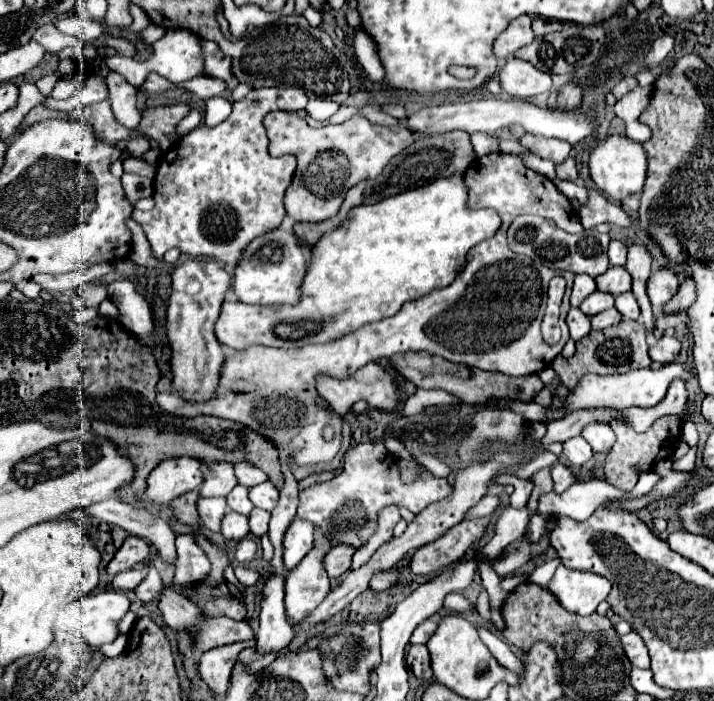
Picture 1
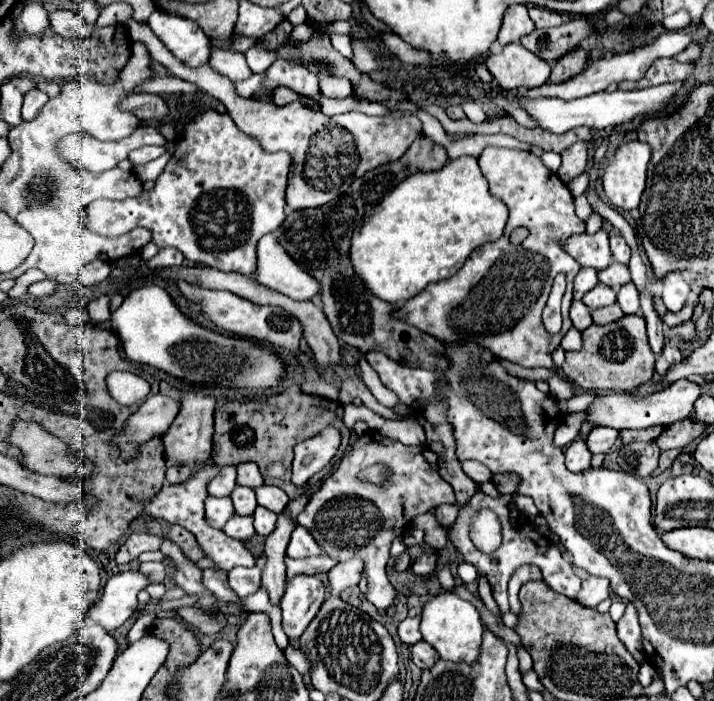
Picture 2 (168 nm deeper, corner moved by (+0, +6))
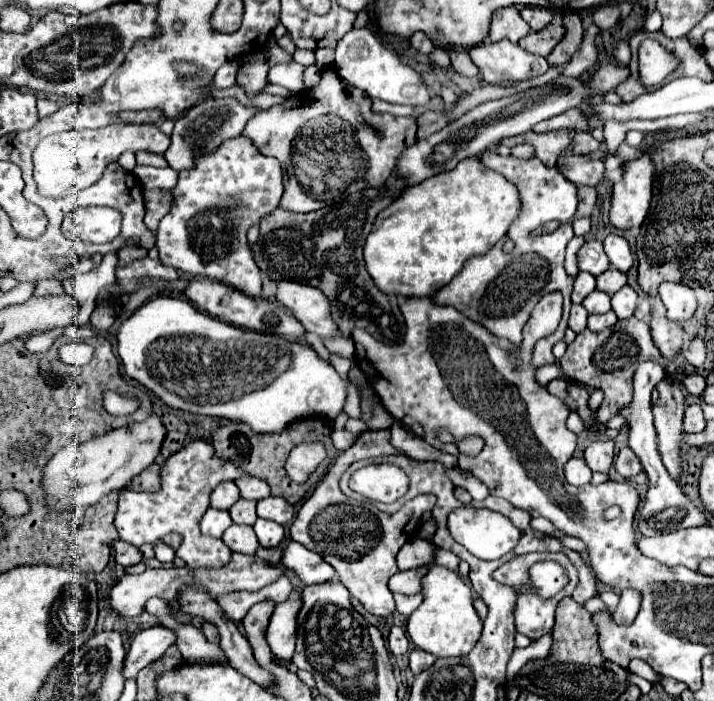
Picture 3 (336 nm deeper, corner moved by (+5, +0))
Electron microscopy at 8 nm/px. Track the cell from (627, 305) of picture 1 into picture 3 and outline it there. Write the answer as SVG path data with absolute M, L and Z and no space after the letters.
M629 285L611 295L611 309L619 319L629 319L635 311L635 305L637 305L637 293Z

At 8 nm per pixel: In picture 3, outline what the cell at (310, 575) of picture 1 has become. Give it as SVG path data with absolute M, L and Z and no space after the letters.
M293 595L287 601L279 603L271 615L267 629L267 643L277 659L289 661L293 657L297 639L297 615L301 605L303 605L301 597Z

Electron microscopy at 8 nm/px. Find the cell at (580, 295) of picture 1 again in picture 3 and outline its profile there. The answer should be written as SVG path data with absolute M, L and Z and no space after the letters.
M579 273L575 277L575 289L573 289L573 295L571 295L571 301L573 303L581 303L591 291L595 291L595 277L591 273Z

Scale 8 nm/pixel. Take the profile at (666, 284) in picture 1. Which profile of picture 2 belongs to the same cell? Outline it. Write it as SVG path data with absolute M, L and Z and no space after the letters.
M668 273L662 281L662 289L660 295L664 299L664 305L668 311L680 311L690 295L690 285L688 281L680 275L680 273Z

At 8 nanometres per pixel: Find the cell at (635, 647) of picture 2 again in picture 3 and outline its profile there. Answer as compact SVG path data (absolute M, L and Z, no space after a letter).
M633 589L621 591L621 599L613 613L613 621L617 625L631 625L639 611L639 601L641 601L641 597L639 597L639 593L633 593Z

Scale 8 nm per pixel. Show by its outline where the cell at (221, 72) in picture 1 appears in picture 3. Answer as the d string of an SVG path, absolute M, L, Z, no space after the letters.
M253 63L253 65L241 65L237 71L237 85L243 87L247 97L257 97L265 87L265 77L269 71L269 63Z

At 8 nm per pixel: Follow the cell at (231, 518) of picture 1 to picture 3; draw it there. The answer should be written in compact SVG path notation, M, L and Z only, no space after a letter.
M231 525L223 533L223 543L231 551L239 551L239 553L255 553L259 547L253 527L245 527L245 525Z

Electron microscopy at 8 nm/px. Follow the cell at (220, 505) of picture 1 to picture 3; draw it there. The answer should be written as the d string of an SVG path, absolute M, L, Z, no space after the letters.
M209 507L201 519L201 531L205 535L211 535L211 537L221 537L225 533L225 529L231 525L231 517L227 511L221 511L221 509L213 509Z

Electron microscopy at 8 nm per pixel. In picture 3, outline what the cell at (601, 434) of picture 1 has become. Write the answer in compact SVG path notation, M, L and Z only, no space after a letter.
M593 441L587 449L585 449L585 461L591 467L591 471L603 471L607 473L609 467L613 465L615 453L613 453L613 441Z

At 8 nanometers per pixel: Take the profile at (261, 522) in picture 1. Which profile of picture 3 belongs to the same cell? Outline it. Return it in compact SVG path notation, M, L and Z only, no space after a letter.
M257 519L255 525L253 525L253 529L255 529L255 535L257 535L257 539L259 539L259 543L263 547L275 547L275 545L279 545L285 539L283 525L279 525L275 521Z

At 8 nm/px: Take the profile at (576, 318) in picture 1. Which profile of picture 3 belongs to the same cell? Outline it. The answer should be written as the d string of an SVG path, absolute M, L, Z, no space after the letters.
M573 305L571 315L569 315L569 327L575 333L581 333L587 327L587 311L583 305Z

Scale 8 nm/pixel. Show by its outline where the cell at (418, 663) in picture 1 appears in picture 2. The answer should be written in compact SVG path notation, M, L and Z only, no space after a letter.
M418 641L416 645L410 647L410 651L412 651L412 661L420 669L430 669L438 661L438 657L440 657L438 651L432 645L428 645L426 641Z

